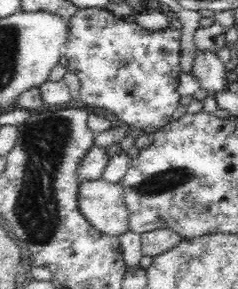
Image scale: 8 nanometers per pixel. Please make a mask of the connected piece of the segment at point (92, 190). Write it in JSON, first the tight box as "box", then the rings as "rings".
{"box":[77,178,129,236],"rings":[[[102,178],[81,181],[77,201],[83,217],[100,233],[119,236],[129,230],[121,184],[111,184]]]}

